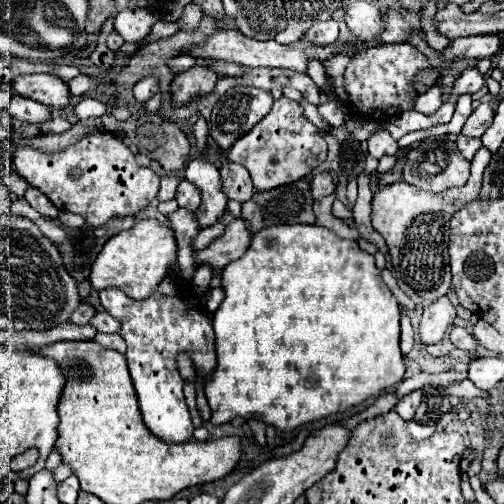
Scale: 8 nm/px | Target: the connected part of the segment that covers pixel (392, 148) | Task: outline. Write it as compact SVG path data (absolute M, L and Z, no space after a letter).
M380 130L368 138L368 152L374 158L382 158L386 154L396 154L398 152L398 142L392 138L388 130Z

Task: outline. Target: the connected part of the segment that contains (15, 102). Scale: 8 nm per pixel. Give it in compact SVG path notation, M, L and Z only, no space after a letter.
M12 94L8 110L16 120L22 120L22 122L44 122L50 118L48 106L44 106L36 100L18 96L18 94Z

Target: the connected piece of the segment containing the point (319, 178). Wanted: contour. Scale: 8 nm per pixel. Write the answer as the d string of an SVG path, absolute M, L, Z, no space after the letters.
M324 170L324 172L314 174L314 178L312 178L312 182L310 182L310 190L312 190L312 198L314 198L314 200L332 194L332 192L334 192L334 182L332 182L330 172Z

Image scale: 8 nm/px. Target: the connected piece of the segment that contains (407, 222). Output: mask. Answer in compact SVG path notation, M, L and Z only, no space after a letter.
M480 146L480 150L472 158L472 174L462 188L448 188L442 192L424 192L400 180L384 186L380 192L374 194L372 226L386 240L396 276L402 278L412 290L416 290L416 294L424 302L434 302L436 298L444 296L450 288L452 274L448 264L450 260L448 258L448 222L458 210L462 210L468 202L478 198L480 178L490 156L492 156L490 150L486 146Z

